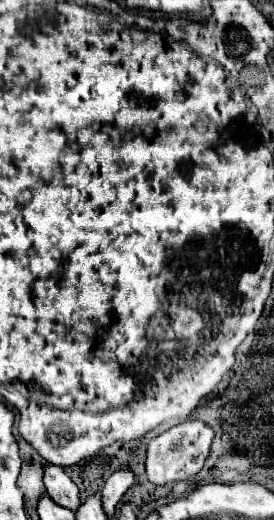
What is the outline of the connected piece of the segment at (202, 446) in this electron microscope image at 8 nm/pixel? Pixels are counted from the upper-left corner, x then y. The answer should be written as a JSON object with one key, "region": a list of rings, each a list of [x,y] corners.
{"region":[[[188,420],[178,426],[172,426],[164,434],[156,436],[148,444],[148,456],[146,456],[146,476],[154,486],[166,486],[170,482],[180,482],[196,476],[204,460],[210,454],[210,444],[212,444],[214,432],[210,426],[206,426],[202,420]]]}

